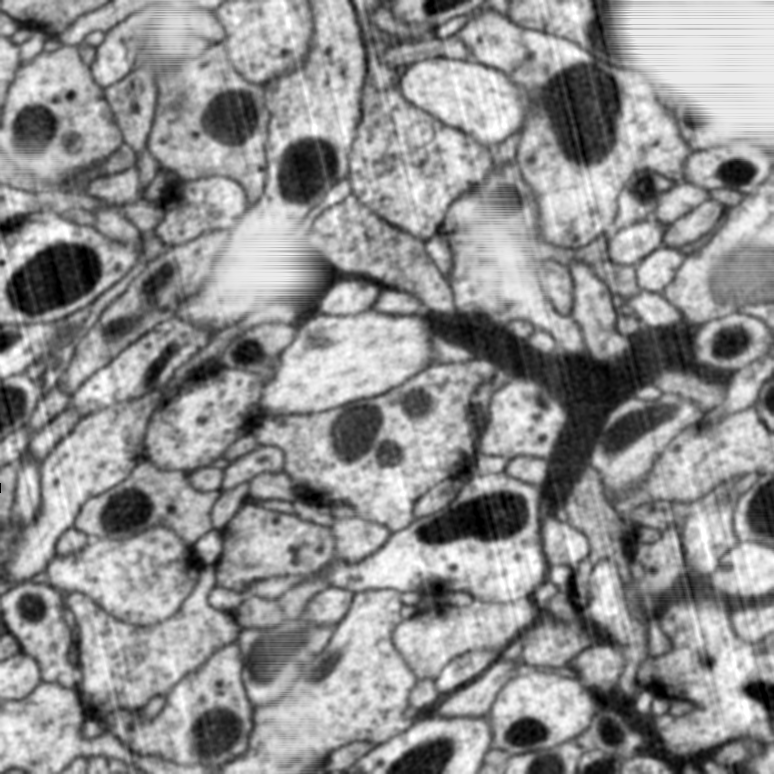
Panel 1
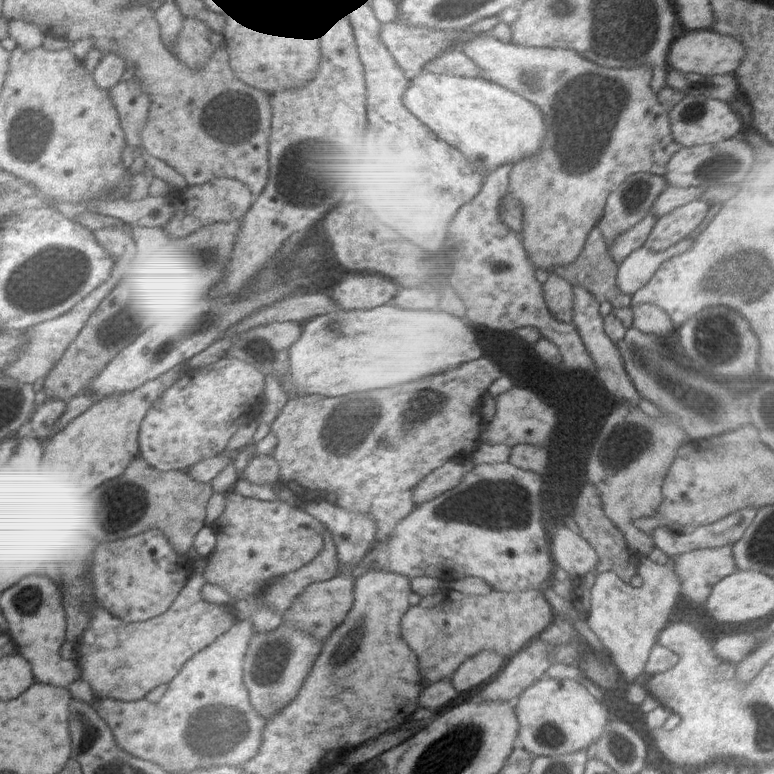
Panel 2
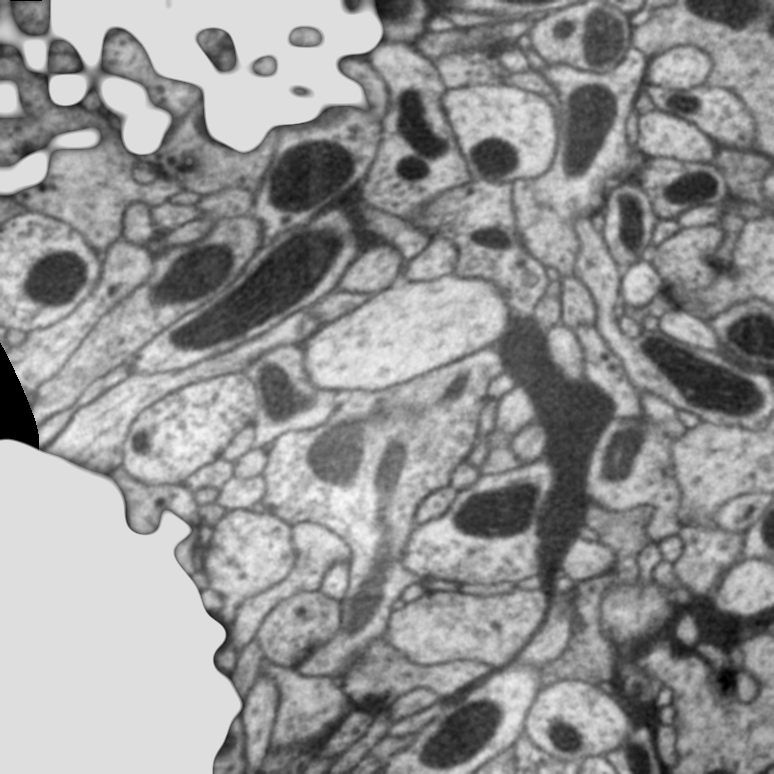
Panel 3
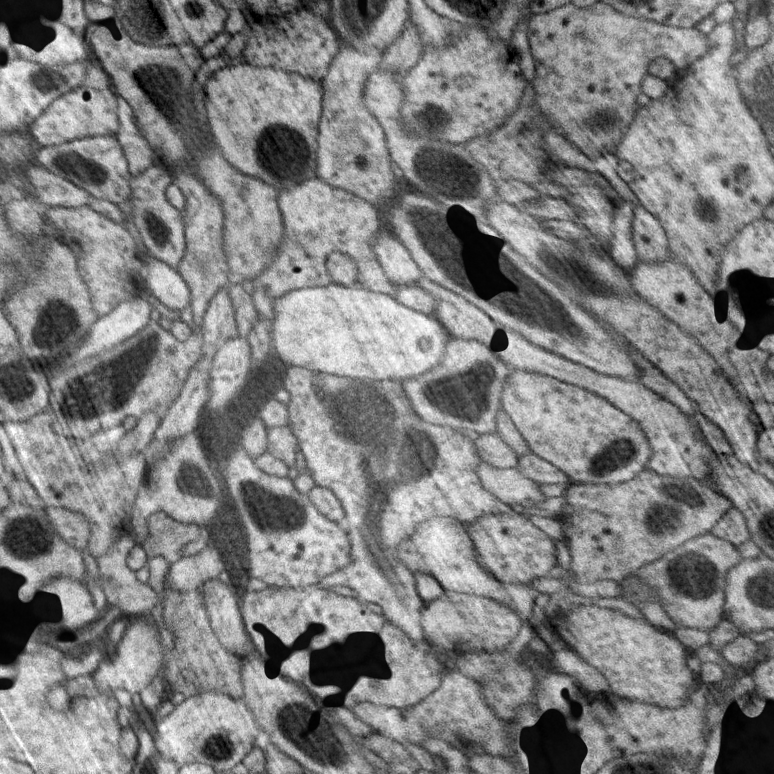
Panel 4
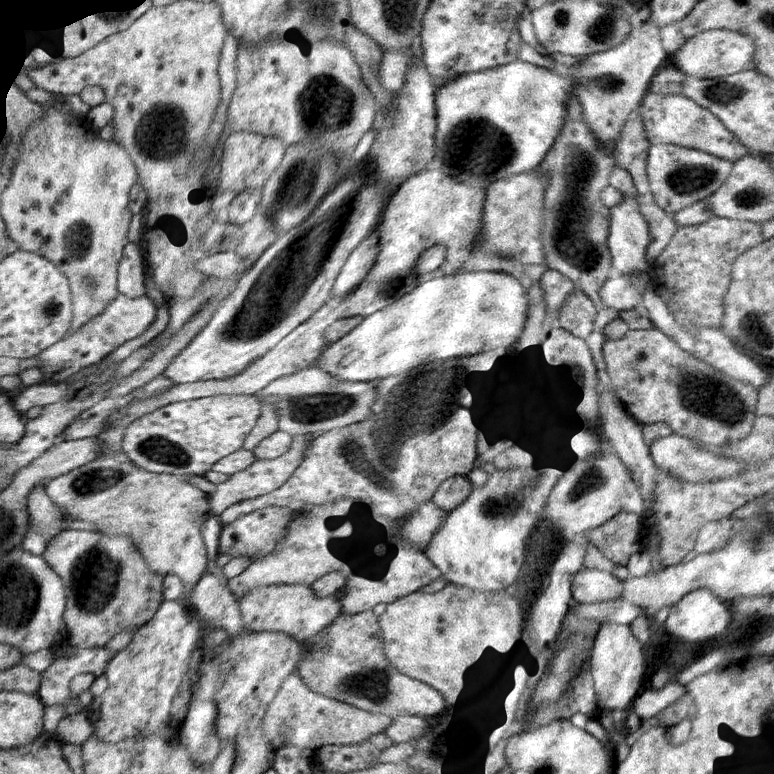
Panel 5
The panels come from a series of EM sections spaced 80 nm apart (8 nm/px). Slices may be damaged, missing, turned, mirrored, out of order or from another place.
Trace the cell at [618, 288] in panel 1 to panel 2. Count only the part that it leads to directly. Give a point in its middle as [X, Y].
[593, 268]

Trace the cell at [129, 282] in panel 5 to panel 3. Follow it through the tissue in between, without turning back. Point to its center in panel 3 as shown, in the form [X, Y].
[138, 227]

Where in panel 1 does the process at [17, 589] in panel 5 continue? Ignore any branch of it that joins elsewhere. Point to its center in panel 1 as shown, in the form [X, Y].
[32, 612]

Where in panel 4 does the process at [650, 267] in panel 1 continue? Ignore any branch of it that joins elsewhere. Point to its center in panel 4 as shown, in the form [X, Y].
[166, 287]

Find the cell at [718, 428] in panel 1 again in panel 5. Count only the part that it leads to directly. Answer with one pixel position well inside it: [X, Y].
[682, 511]

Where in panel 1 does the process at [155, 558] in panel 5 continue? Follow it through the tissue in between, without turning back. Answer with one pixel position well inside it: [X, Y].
[149, 498]

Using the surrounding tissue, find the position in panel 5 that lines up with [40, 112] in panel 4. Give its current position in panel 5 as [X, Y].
[727, 124]

